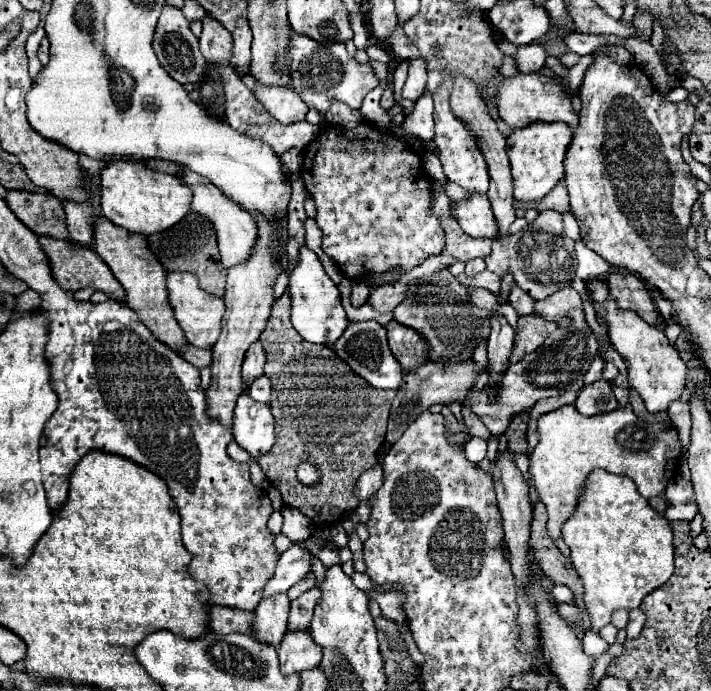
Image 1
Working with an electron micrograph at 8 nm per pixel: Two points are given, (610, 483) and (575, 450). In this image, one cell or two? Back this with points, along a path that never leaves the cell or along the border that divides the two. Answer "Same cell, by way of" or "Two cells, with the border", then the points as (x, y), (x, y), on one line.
Two cells, with the border (569, 519), (575, 512), (588, 476), (597, 469), (607, 470), (612, 474), (628, 476), (628, 478), (631, 478), (636, 483), (638, 492), (648, 499)

